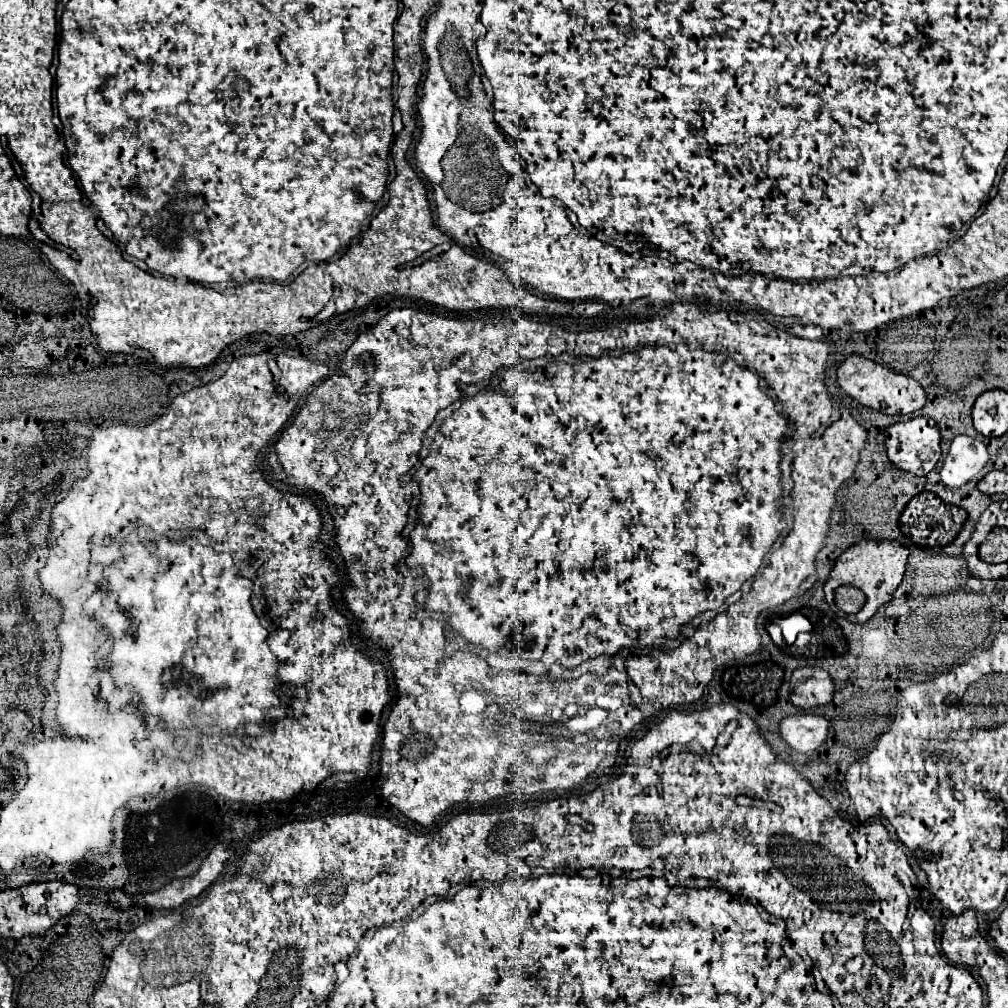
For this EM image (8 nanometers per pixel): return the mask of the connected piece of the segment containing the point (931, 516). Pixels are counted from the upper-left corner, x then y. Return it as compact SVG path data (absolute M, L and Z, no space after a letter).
M921 492L921 494L913 496L911 502L905 506L905 510L901 512L899 528L901 528L901 534L909 542L917 544L919 548L937 548L937 546L945 546L949 540L953 540L959 534L965 518L967 518L967 512L963 508L945 504L933 492Z

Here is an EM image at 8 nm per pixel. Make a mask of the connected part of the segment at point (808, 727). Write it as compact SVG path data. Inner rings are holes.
M813 712L791 714L779 722L779 736L795 752L811 752L821 746L827 738L827 730L827 718Z

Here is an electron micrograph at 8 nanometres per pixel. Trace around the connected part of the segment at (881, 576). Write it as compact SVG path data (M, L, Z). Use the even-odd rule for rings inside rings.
M861 540L853 546L849 546L833 562L833 568L831 568L829 578L825 582L825 588L823 588L825 600L833 606L833 590L841 584L849 584L849 586L859 588L865 594L865 604L859 612L849 614L847 620L859 622L859 624L867 622L877 612L877 608L891 598L893 590L899 586L899 582L903 578L903 572L905 572L907 556L909 556L909 550L901 542L893 542L893 540Z

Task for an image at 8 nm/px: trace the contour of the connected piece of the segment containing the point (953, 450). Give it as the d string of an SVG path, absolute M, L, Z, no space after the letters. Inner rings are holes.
M955 436L939 472L941 480L951 488L959 488L969 482L987 464L987 460L989 454L981 440L971 436Z

